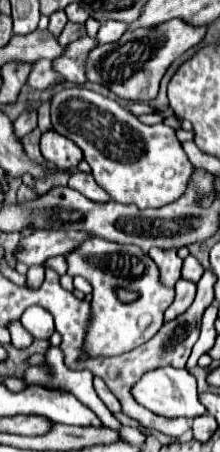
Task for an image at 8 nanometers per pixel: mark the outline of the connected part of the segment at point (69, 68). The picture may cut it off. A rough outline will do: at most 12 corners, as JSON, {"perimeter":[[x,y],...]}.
{"perimeter":[[96,39],[70,43],[54,61],[66,81],[84,85],[86,59]]}

